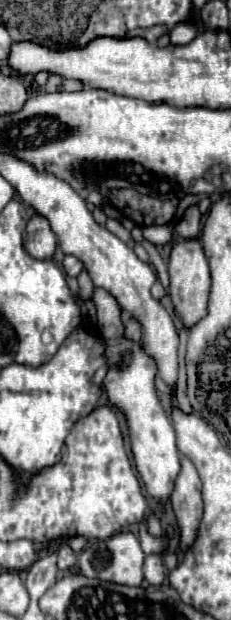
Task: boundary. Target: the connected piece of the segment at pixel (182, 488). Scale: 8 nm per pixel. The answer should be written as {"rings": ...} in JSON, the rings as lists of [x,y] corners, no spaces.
{"rings":[[[182,459],[182,471],[176,479],[176,489],[172,493],[172,507],[180,529],[180,549],[188,551],[196,541],[196,531],[202,519],[202,497],[200,497],[200,477],[190,459]]]}

